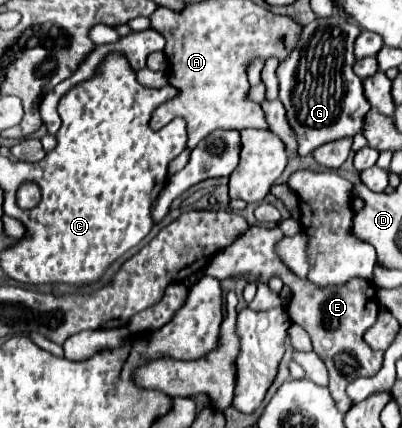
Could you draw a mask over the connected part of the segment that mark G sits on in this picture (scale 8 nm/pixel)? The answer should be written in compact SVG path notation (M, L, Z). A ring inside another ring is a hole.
M337 16L315 18L303 26L295 50L277 68L279 100L297 136L299 156L307 156L331 140L355 136L363 128L363 118L371 106L363 94L363 80L353 72L353 44L359 34L361 26Z

